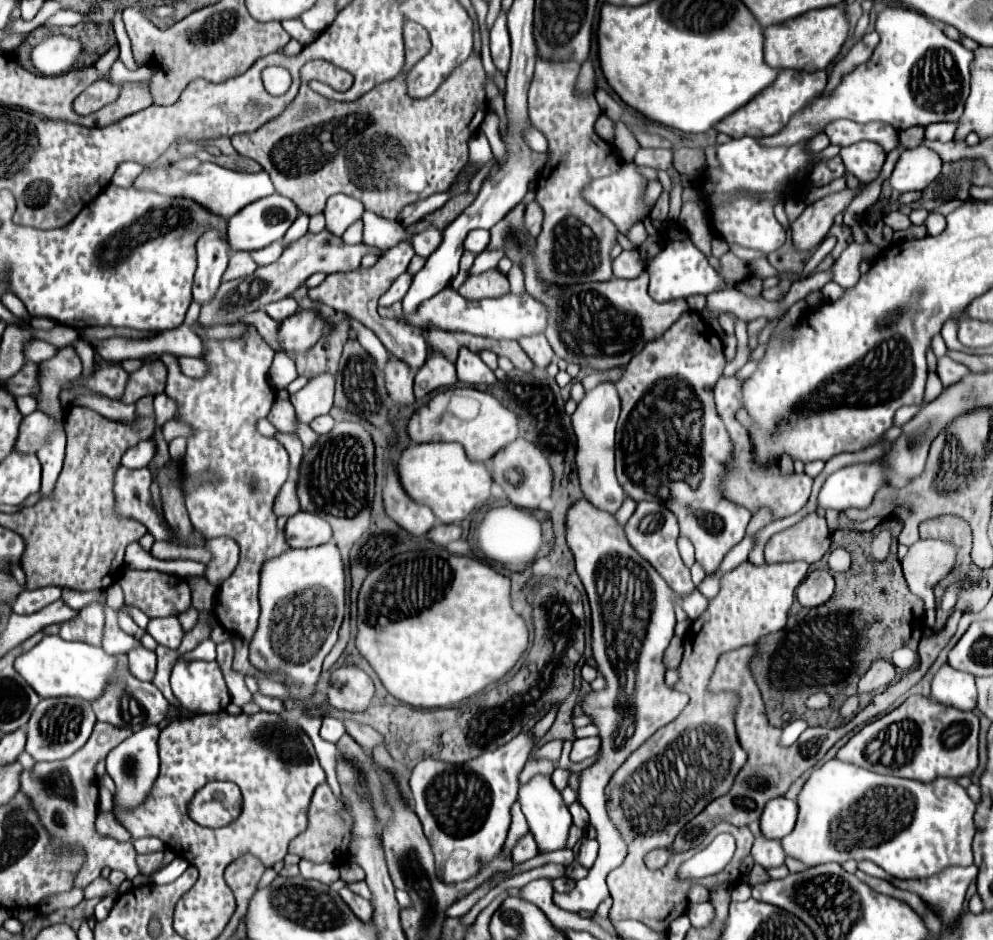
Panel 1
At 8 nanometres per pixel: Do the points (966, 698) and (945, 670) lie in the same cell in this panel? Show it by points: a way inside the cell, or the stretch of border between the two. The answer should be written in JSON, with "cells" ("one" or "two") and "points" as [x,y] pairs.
{"cells":"one","points":[[955,685]]}

